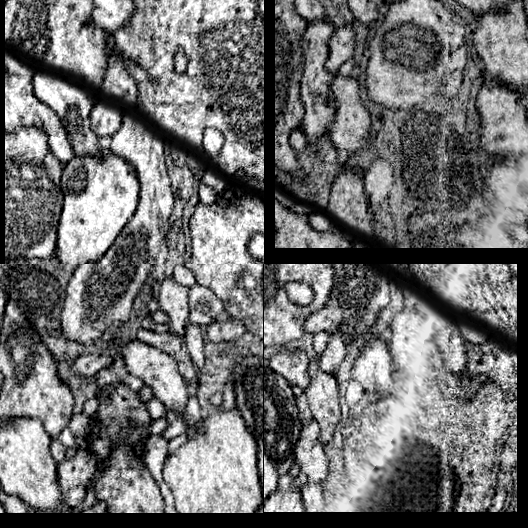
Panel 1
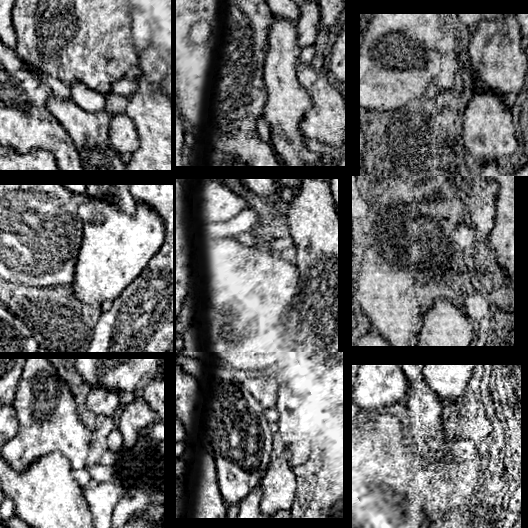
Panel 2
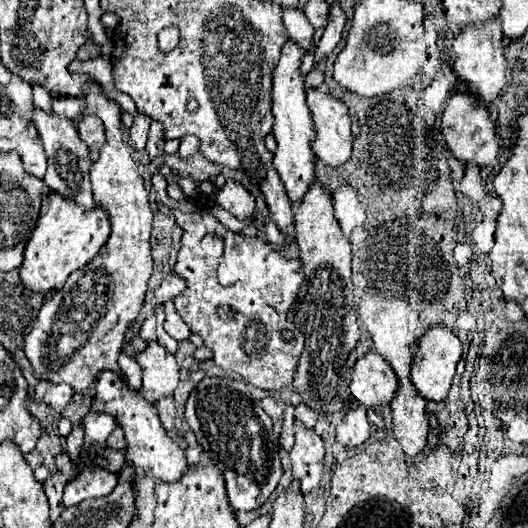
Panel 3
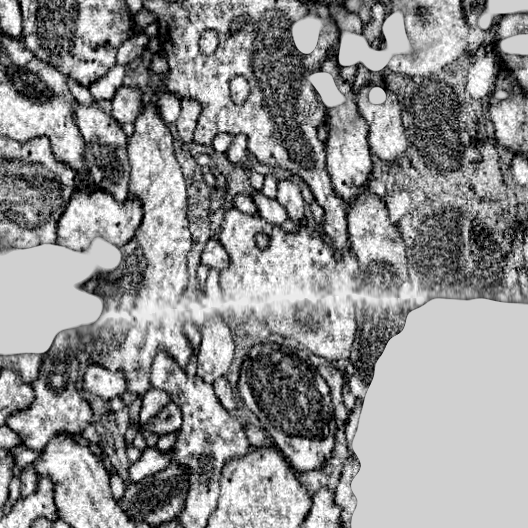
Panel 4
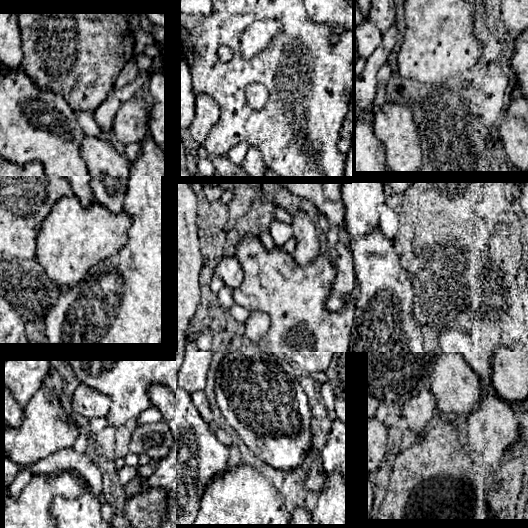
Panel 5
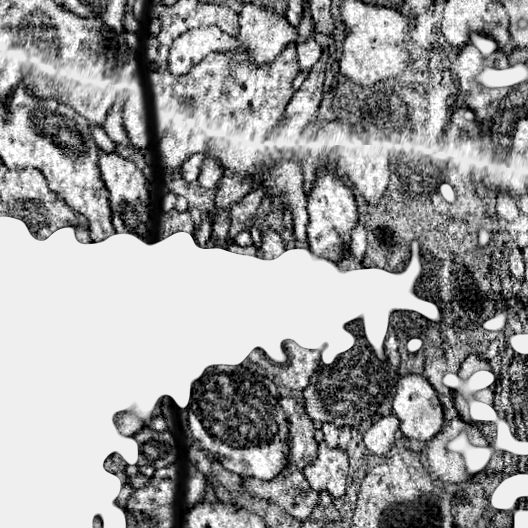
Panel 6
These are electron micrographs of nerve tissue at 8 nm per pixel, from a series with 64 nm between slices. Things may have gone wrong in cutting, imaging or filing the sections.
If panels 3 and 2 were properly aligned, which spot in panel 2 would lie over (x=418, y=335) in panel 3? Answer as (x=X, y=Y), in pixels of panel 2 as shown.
(x=422, y=322)

